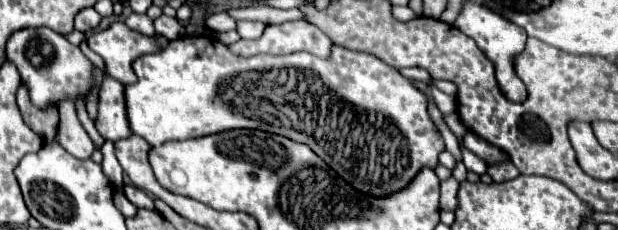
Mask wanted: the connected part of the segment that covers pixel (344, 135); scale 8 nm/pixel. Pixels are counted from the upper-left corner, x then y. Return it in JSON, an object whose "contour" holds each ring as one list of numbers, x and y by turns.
{"contour":[[200,34,180,36,156,54,140,56,132,66,138,82,126,86,128,120,132,120,132,132,152,146,234,128,264,130,310,146,354,190,374,198,400,192,424,166,434,170,438,166,438,154,444,152,442,134,428,114,428,96,396,68,366,52,354,52,332,44,332,54,328,58,316,58,308,52,242,58,232,54,228,46,214,36]]}

